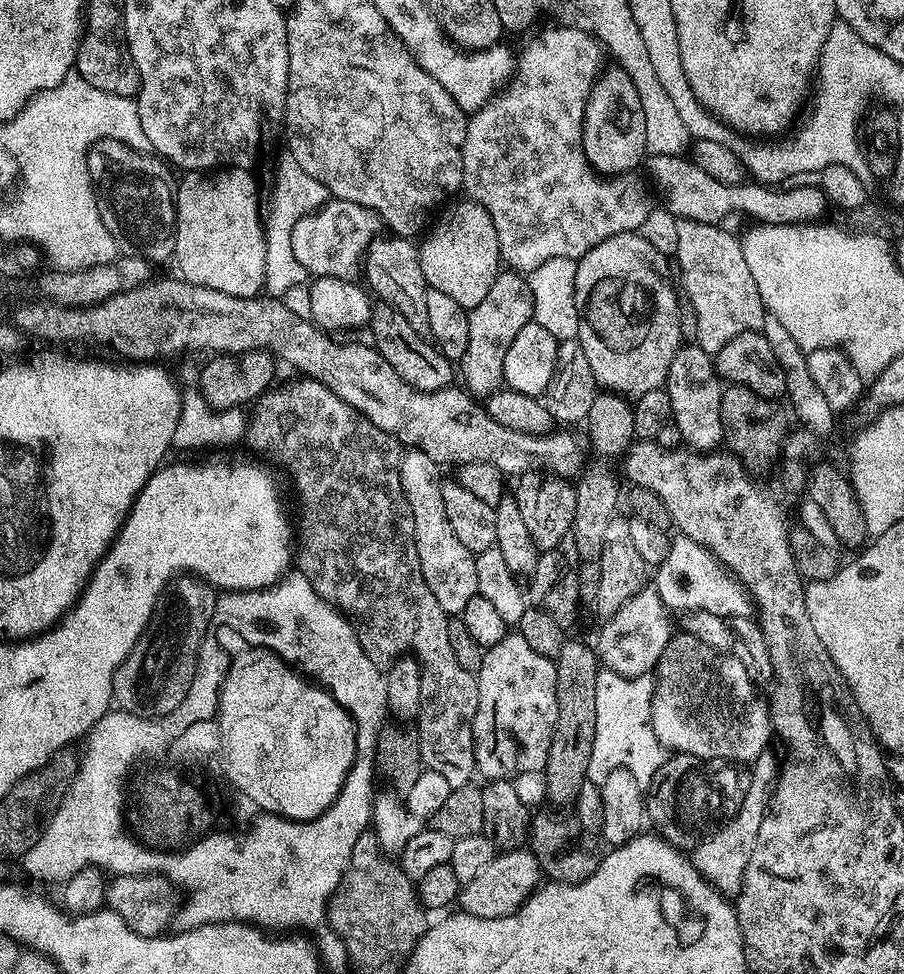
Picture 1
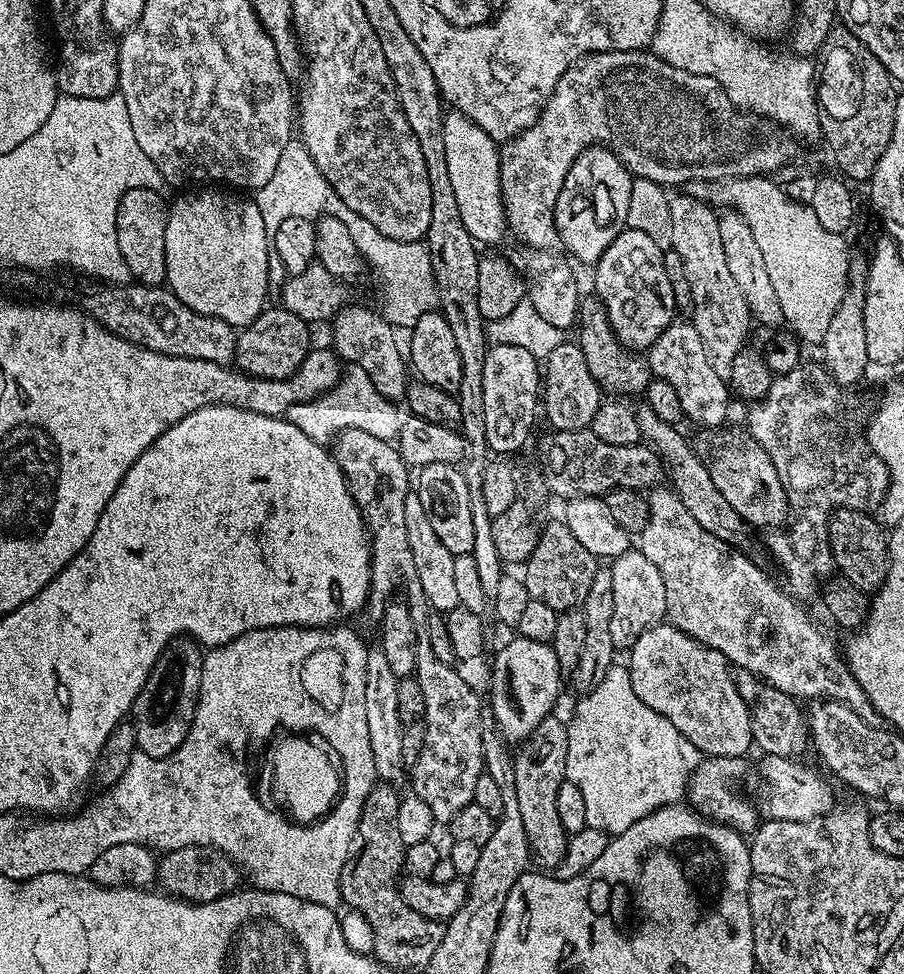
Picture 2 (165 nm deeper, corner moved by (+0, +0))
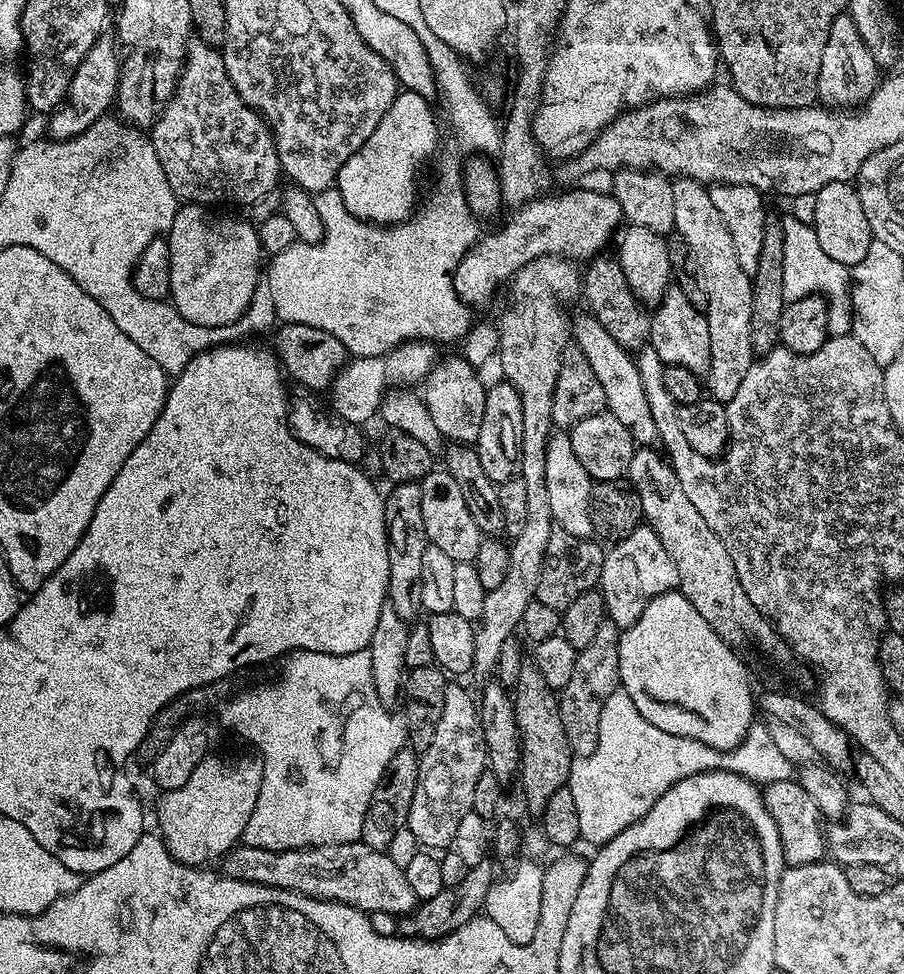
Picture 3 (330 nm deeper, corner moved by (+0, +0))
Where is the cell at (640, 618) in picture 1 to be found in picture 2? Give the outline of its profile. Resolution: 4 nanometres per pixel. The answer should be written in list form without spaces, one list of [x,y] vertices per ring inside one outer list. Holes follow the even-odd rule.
[[[638,550],[617,556],[611,561],[610,571],[614,586],[614,619],[610,621],[610,638],[614,638],[617,650],[628,650],[639,636],[646,634],[646,630],[667,617],[666,585],[662,582],[658,566]]]

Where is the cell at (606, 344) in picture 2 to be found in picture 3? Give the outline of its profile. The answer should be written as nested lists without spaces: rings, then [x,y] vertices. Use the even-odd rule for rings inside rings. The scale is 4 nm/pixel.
[[[600,254],[583,265],[580,277],[580,292],[588,303],[591,319],[606,328],[606,334],[618,342],[624,350],[639,350],[645,347],[648,338],[649,313],[643,312],[641,301],[630,290],[619,264],[608,254]]]

